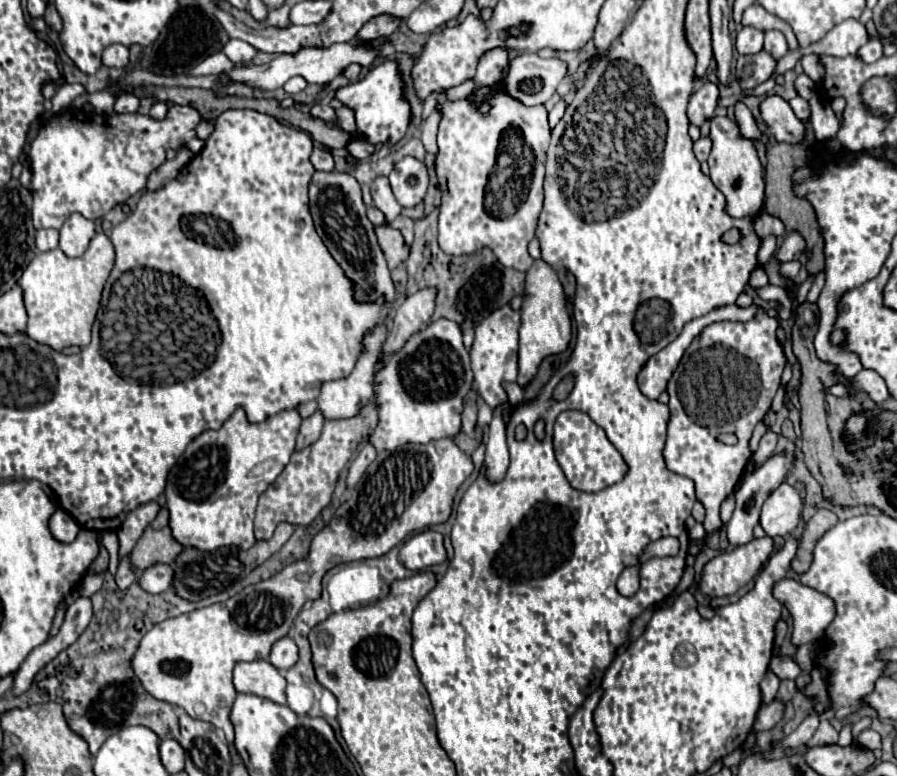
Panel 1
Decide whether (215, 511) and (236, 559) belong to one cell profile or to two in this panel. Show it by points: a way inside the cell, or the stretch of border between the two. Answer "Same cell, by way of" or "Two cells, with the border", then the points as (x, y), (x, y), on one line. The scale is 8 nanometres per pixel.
Two cells, with the border (184, 548), (191, 546), (209, 552), (221, 547), (237, 546), (240, 547), (242, 550), (247, 550), (253, 547), (255, 543)

